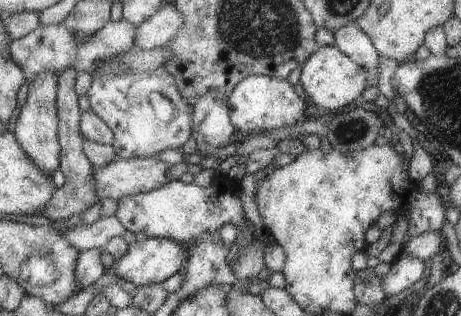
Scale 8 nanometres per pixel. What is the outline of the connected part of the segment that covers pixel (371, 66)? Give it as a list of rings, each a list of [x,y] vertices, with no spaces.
[[[354,22],[342,25],[332,32],[335,47],[366,69],[368,86],[376,86],[376,72],[378,72],[376,60],[379,54],[372,46],[368,35]]]

